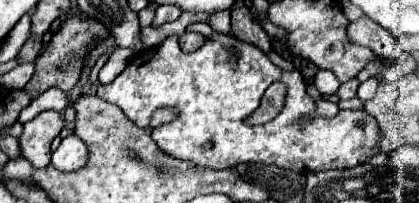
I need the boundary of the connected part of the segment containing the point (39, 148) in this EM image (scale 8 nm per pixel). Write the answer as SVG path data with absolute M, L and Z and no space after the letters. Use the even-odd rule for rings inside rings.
M45 110L33 120L25 122L23 134L19 136L21 156L27 158L35 168L45 168L51 162L51 142L59 136L65 120L55 110Z

